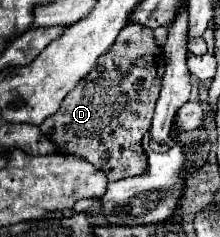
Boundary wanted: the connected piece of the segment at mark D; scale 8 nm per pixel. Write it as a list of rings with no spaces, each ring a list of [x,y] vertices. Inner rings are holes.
[[[127,24],[117,36],[117,44],[97,58],[91,72],[63,98],[61,108],[39,126],[43,136],[53,140],[63,154],[73,154],[101,168],[107,180],[143,174],[147,156],[141,142],[153,118],[163,70],[165,56],[155,44],[153,30],[141,24]]]

